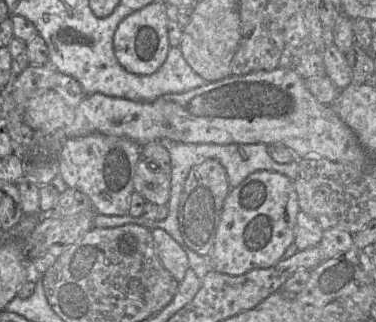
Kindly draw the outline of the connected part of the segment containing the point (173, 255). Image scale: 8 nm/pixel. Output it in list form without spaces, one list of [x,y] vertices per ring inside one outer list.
[[[154,228],[152,237],[156,252],[164,267],[177,282],[181,282],[189,267],[186,253],[181,246],[162,228]]]

